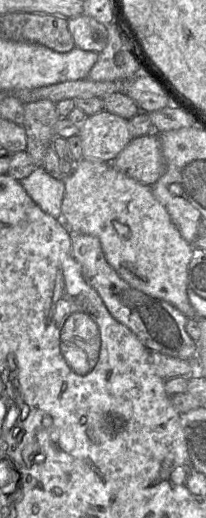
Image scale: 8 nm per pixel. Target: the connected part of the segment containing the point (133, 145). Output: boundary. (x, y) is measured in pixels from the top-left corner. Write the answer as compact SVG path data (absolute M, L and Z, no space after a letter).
M151 132L134 137L113 160L112 165L144 185L154 185L165 172L159 134Z

